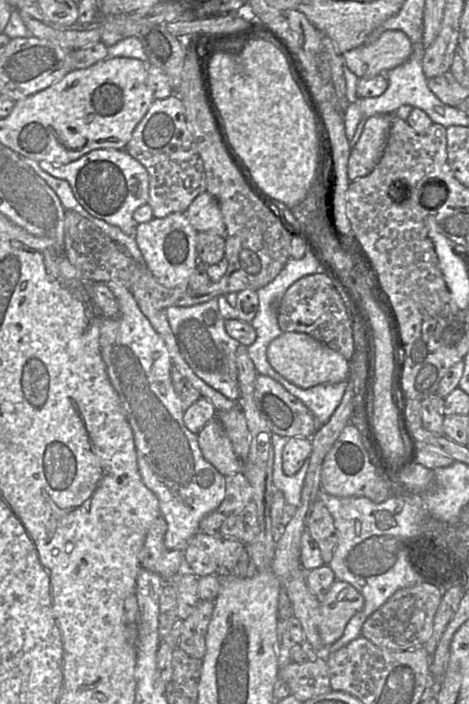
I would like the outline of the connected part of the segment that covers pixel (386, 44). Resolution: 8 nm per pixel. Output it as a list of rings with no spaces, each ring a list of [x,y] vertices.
[[[386,30],[375,40],[344,52],[344,63],[360,79],[372,78],[387,70],[403,64],[413,51],[413,45],[409,37],[400,30]]]

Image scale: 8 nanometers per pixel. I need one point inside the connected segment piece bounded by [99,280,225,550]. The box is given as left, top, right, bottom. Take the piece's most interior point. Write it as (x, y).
(170, 462)

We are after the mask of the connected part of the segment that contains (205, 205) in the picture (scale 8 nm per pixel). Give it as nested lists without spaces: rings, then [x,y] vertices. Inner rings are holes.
[[[207,191],[192,201],[185,215],[197,232],[215,233],[225,239],[227,231],[219,204]]]

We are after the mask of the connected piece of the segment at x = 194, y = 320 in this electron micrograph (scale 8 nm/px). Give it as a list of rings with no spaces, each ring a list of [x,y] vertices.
[[[218,299],[190,307],[171,306],[165,310],[179,352],[197,377],[226,398],[237,401],[240,397],[236,351],[240,343],[225,330]]]

